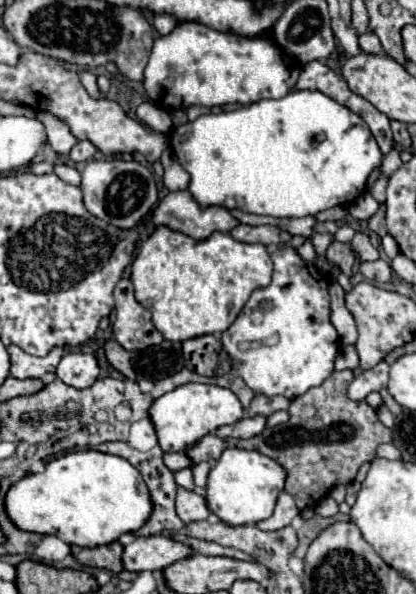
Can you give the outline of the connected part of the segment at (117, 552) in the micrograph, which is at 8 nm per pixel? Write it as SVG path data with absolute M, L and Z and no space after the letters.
M111 542L105 546L95 546L95 548L81 548L81 546L71 546L73 556L83 564L83 566L93 566L93 568L105 568L111 570L113 574L119 574L123 570L123 546L119 542Z

